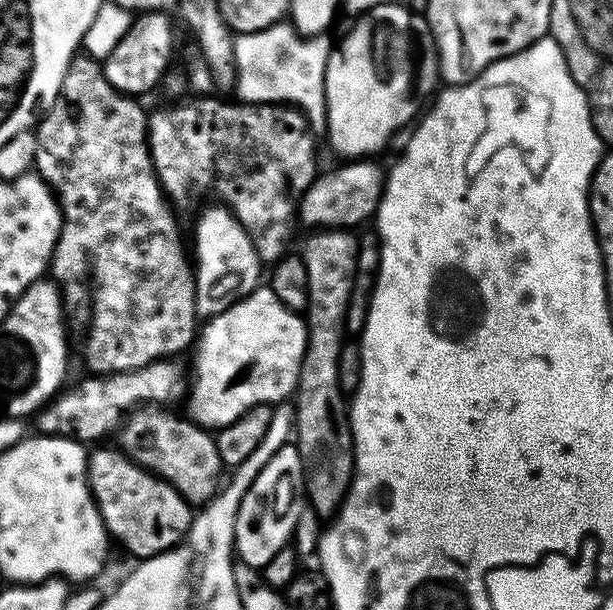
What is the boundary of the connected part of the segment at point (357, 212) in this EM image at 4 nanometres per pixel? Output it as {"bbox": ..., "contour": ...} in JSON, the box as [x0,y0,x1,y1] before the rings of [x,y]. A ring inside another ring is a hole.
{"bbox":[295,159,383,227],"contour":[[[353,159],[341,163],[338,169],[318,172],[313,182],[306,186],[296,202],[295,209],[301,212],[301,221],[309,227],[353,227],[360,221],[374,216],[383,196],[383,169],[373,159]]]}

